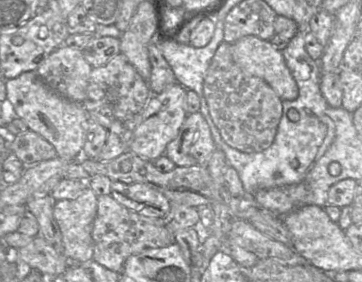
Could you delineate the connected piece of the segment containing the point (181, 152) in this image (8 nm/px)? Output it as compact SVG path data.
M196 112L187 114L164 155L176 166L205 165L216 148L209 125L204 116Z

